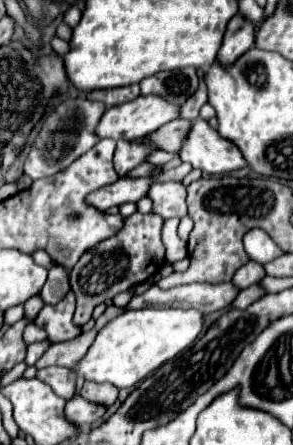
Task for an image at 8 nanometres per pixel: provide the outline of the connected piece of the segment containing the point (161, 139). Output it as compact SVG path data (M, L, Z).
M178 118L170 124L164 124L160 130L152 132L148 140L156 150L164 152L178 152L178 144L182 144L182 136L186 136L186 128L190 128L190 122Z

